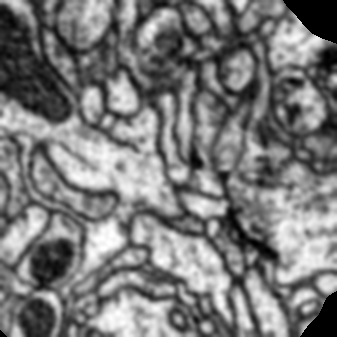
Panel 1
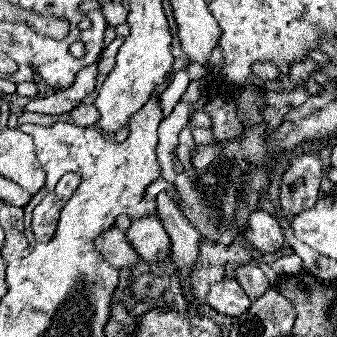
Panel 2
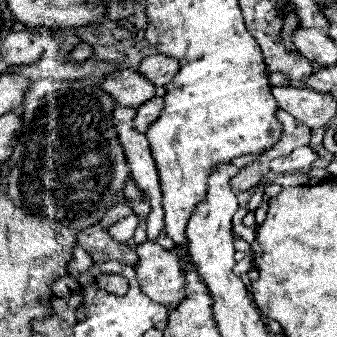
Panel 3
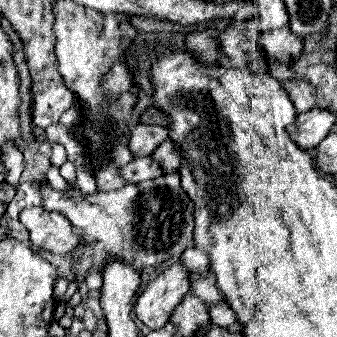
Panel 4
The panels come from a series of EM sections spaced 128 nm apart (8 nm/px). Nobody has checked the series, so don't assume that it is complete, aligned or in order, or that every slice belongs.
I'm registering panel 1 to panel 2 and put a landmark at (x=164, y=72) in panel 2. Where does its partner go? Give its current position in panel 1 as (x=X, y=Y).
(x=219, y=257)

